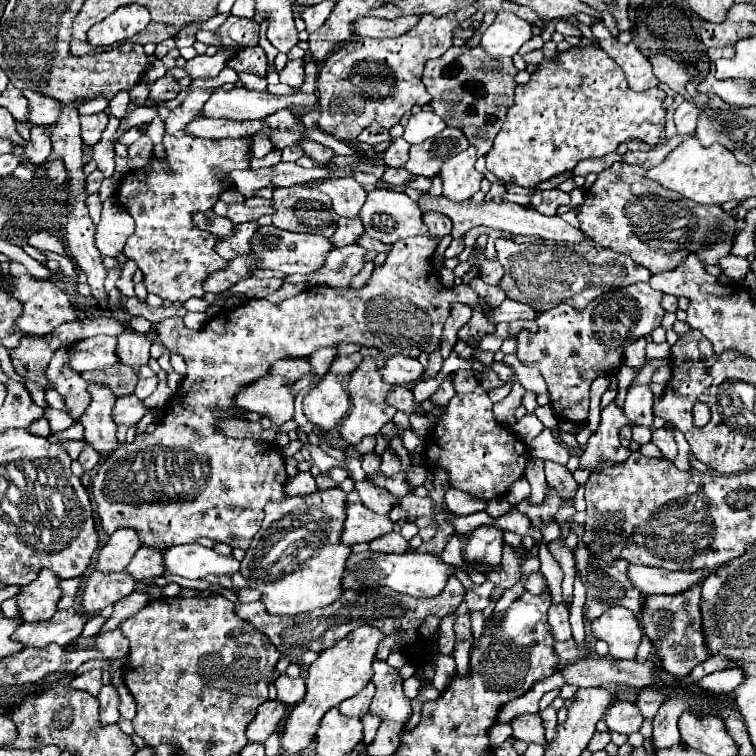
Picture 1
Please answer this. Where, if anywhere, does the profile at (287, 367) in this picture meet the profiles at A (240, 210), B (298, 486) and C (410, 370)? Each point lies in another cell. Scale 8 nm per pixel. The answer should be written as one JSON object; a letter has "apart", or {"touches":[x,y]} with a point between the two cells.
{"A":"apart","B":"apart","C":"apart"}

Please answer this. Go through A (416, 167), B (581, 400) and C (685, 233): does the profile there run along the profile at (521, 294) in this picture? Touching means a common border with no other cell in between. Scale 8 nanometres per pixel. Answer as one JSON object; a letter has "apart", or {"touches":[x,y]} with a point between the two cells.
{"A":"apart","B":{"touches":[593,299]},"C":{"touches":[619,252]}}

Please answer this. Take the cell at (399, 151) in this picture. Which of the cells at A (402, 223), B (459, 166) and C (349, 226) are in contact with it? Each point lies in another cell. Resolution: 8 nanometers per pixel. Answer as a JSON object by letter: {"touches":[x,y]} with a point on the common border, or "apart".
{"A":"apart","B":"apart","C":"apart"}

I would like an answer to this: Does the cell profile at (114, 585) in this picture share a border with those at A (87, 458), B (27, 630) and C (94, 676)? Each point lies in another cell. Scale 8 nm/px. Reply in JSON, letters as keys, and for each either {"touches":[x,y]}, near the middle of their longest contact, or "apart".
{"A":"apart","B":{"touches":[82,612]},"C":"apart"}

